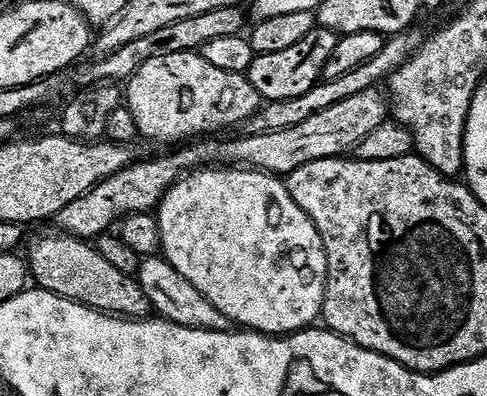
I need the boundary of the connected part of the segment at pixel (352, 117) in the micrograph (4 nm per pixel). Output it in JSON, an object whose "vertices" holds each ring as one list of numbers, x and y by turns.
{"vertices":[[374,87,311,115,311,119,296,127,287,127,287,131,271,131,267,135,238,135,226,141,217,139,199,139,184,147,177,147,174,153,165,153,158,161,134,160,123,171,103,179,87,195,67,203,63,211,55,218,56,228,62,234,82,239,96,239,102,233,110,232,128,213,153,213,162,199,171,191,171,187,187,173,206,167,248,167,262,173,287,175,307,163,315,163,328,157,343,157,356,150,357,145,375,131,384,121,390,120,391,105,386,94]]}

